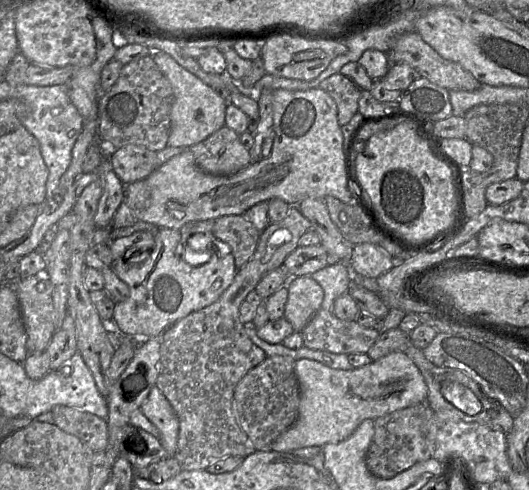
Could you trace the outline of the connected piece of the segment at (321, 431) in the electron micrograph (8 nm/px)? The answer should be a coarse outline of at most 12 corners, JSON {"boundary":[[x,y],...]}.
{"boundary":[[405,352],[340,370],[302,358],[289,452],[426,403]]}

